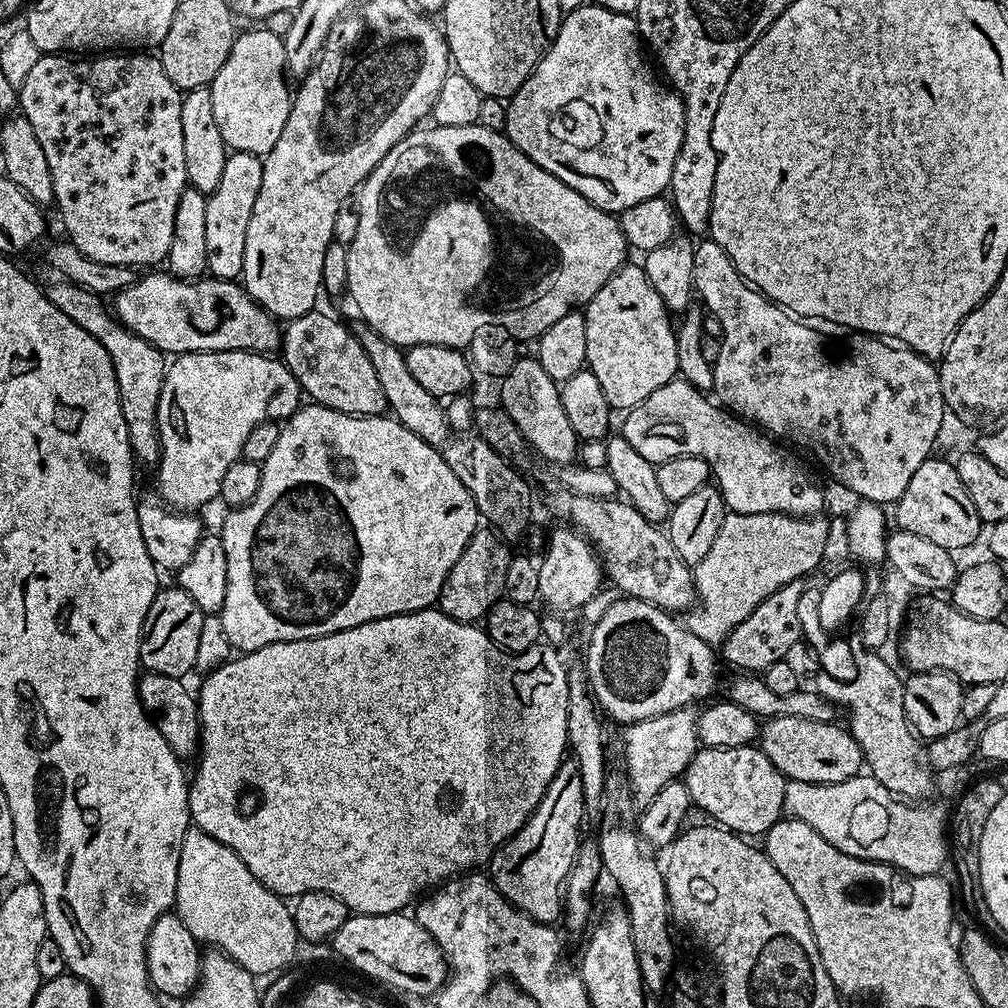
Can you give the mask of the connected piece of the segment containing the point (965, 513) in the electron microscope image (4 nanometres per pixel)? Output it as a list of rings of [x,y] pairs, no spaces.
[[[926,459],[918,470],[914,470],[914,478],[910,478],[906,490],[894,505],[894,524],[899,531],[918,534],[956,554],[959,548],[970,547],[979,536],[981,539],[982,525],[974,502],[970,502],[970,494],[966,494],[966,486],[962,486],[962,478],[958,478],[955,463],[951,459],[936,459]]]

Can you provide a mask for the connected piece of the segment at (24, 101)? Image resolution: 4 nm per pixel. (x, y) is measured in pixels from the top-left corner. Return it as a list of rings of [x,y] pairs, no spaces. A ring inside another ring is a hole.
[[[42,54],[38,58],[38,62],[34,62],[34,66],[30,69],[30,74],[26,74],[23,84],[18,88],[18,108],[22,113],[23,119],[30,122],[30,126],[34,126],[34,134],[38,137],[38,142],[42,146],[42,150],[46,153],[46,162],[50,166],[50,178],[54,180],[54,194],[56,195],[55,207],[60,208],[60,216],[64,219],[64,228],[68,231],[67,239],[75,244],[76,249],[82,254],[86,254],[90,258],[94,258],[98,262],[110,262],[111,264],[130,264],[133,266],[141,266],[140,264],[152,264],[148,266],[156,266],[159,262],[167,261],[168,251],[170,250],[170,242],[174,238],[174,214],[178,210],[178,198],[182,198],[184,189],[189,187],[188,175],[186,174],[186,150],[182,150],[182,92],[174,86],[174,82],[170,82],[170,78],[166,78],[166,70],[162,70],[162,62],[155,55],[152,56],[112,56],[116,54],[100,54],[97,60],[80,60],[84,58],[73,58],[68,54]]]

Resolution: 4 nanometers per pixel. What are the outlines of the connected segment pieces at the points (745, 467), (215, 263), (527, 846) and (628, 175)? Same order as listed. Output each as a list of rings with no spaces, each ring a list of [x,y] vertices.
[[[673,378],[669,384],[648,393],[639,406],[627,409],[622,435],[638,454],[642,454],[642,458],[657,466],[670,458],[700,456],[710,466],[728,512],[777,512],[810,517],[823,513],[820,512],[824,508],[823,490],[812,481],[811,474],[795,460],[797,457],[787,447],[762,434],[761,429],[749,421],[735,414],[725,415],[708,399],[705,393],[682,378]]]
[[[232,152],[222,170],[218,190],[207,193],[206,202],[206,262],[207,271],[218,280],[239,281],[244,274],[246,258],[246,226],[254,210],[254,198],[262,190],[264,162],[252,152]]]
[[[568,758],[550,782],[542,802],[532,811],[532,817],[492,855],[492,883],[531,920],[555,925],[561,919],[564,879],[570,874],[570,866],[576,862],[576,851],[582,839],[580,823],[585,823],[585,820],[582,778],[576,761]]]
[[[588,2],[585,8],[576,8],[569,16],[567,13],[561,19],[560,29],[557,30],[556,37],[548,45],[548,51],[540,57],[536,63],[536,69],[526,77],[524,85],[514,94],[514,101],[516,100],[516,112],[514,108],[516,149],[525,156],[529,156],[538,166],[542,166],[542,170],[554,174],[554,178],[566,182],[566,186],[570,186],[575,192],[582,194],[582,198],[586,198],[594,207],[601,208],[603,212],[619,214],[630,206],[638,206],[638,202],[646,202],[646,198],[654,198],[667,193],[674,174],[674,158],[678,158],[678,150],[682,146],[682,138],[686,130],[684,103],[680,101],[679,94],[661,79],[657,69],[655,67],[652,69],[648,65],[644,52],[646,53],[646,48],[641,41],[640,31],[635,19],[629,13],[611,12],[598,7],[595,2]]]

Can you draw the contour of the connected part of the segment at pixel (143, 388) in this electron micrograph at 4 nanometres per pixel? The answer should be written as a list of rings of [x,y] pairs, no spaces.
[[[56,282],[53,288],[47,289],[48,300],[70,318],[86,334],[90,334],[110,354],[110,362],[114,366],[114,378],[118,382],[118,398],[122,406],[122,418],[126,418],[128,441],[132,447],[132,455],[149,466],[155,465],[160,459],[160,435],[156,419],[158,418],[158,398],[162,394],[165,353],[159,352],[146,338],[138,338],[138,334],[130,331],[125,324],[116,319],[113,309],[106,305],[105,297],[97,292],[86,290],[71,282]]]

